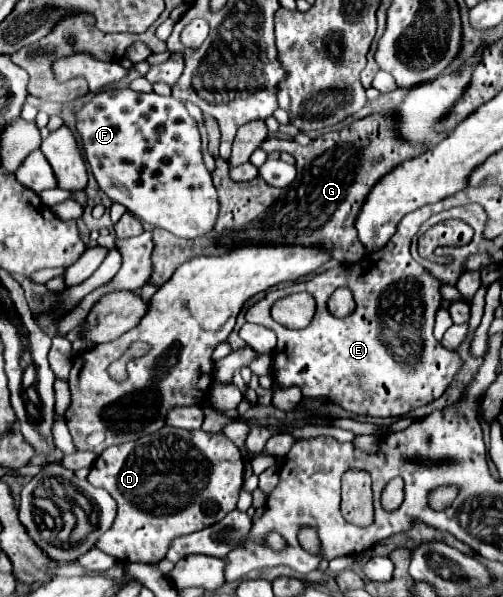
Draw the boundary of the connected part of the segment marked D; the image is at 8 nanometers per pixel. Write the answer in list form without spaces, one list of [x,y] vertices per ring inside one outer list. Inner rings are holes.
[[[163,426],[151,436],[107,448],[91,466],[87,480],[93,486],[105,488],[117,502],[115,522],[95,546],[121,562],[155,564],[165,558],[173,538],[203,530],[235,508],[239,486],[243,482],[243,468],[235,468],[235,462],[229,462],[229,438],[223,434],[209,434],[203,430],[189,432]]]

